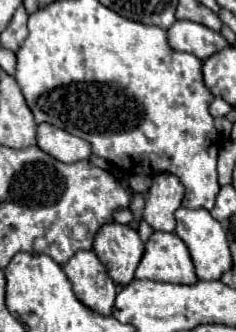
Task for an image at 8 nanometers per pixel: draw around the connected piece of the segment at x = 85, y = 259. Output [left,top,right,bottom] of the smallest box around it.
[62,250,116,314]

